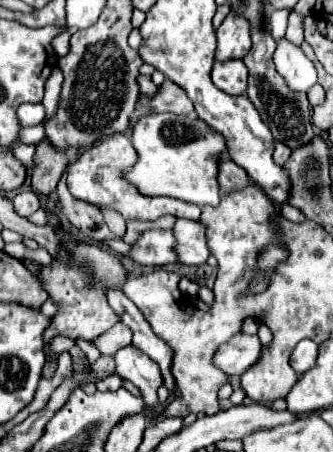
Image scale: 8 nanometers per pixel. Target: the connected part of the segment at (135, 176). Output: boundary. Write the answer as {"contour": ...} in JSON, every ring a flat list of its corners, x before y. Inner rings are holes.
{"contour":[[176,114,144,116,132,126,132,146,138,160,124,172,124,180,136,186,140,194,148,198,178,198,196,206,218,206,218,156,226,150,226,146,224,138,212,132,212,128,200,118]]}

